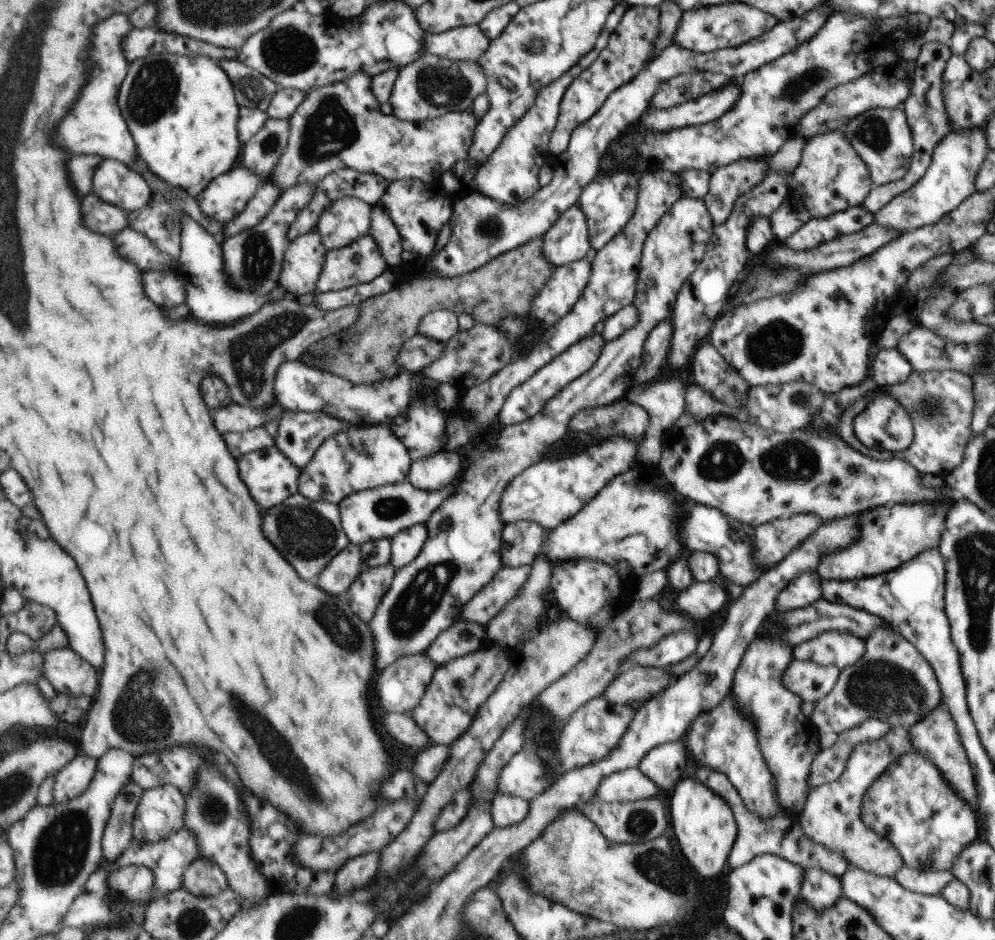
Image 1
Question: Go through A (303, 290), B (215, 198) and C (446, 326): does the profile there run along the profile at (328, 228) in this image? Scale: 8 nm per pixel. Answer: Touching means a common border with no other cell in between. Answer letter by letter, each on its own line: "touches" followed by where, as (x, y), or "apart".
A: touches (322, 239)
B: apart
C: apart

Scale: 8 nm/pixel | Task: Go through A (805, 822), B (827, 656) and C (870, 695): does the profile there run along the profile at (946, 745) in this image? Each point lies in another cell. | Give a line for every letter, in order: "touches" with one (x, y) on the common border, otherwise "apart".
A: touches (908, 739)
B: apart
C: touches (923, 716)

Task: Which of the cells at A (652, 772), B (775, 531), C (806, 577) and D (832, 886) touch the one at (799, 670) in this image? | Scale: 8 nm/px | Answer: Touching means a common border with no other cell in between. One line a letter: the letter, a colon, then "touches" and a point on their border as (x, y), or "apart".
A: apart
B: apart
C: apart
D: apart

